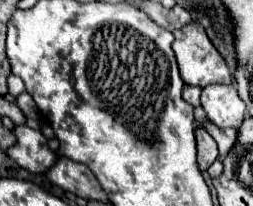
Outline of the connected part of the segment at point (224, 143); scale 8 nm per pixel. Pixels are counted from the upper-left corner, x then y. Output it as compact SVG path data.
M206 119L206 123L202 123L202 127L214 137L214 141L218 143L218 149L220 149L220 157L224 157L236 141L236 129L220 129L220 127L212 125L210 119Z

